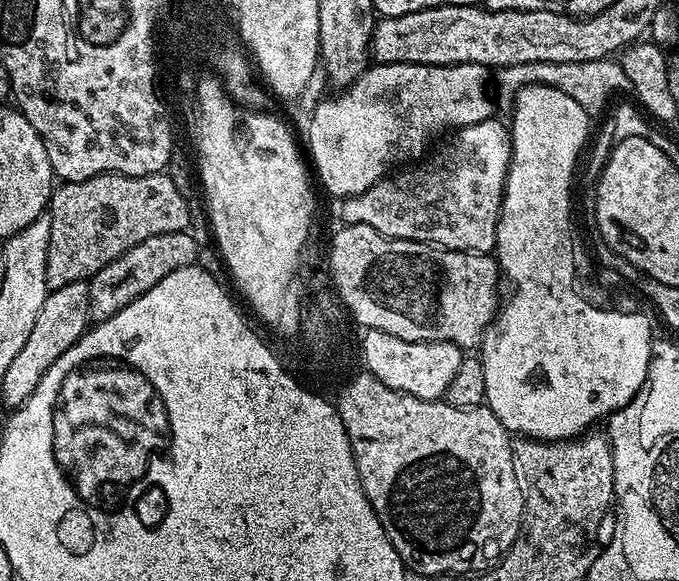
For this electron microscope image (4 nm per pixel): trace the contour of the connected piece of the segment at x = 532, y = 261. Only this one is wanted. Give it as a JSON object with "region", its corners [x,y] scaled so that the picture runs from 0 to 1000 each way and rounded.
{"region":[[[782,145],[760,160],[753,174],[756,186],[754,207],[751,205],[751,225],[754,229],[754,277],[748,287],[748,305],[742,322],[742,346],[736,356],[736,380],[733,382],[733,403],[730,404],[730,425],[728,446],[736,458],[744,484],[754,487],[754,504],[747,504],[745,515],[738,522],[730,546],[713,570],[713,582],[704,594],[704,611],[710,623],[710,637],[716,637],[716,678],[713,687],[716,699],[739,726],[742,738],[766,754],[781,757],[845,757],[851,750],[862,749],[866,737],[876,723],[888,725],[944,680],[954,652],[954,627],[960,620],[960,558],[943,537],[904,537],[900,528],[876,532],[866,525],[854,508],[850,496],[845,437],[842,435],[841,413],[845,404],[842,394],[842,301],[851,296],[851,277],[862,260],[869,241],[869,220],[866,227],[866,207],[869,196],[839,169],[839,162],[828,162],[816,148],[803,145]]]}

